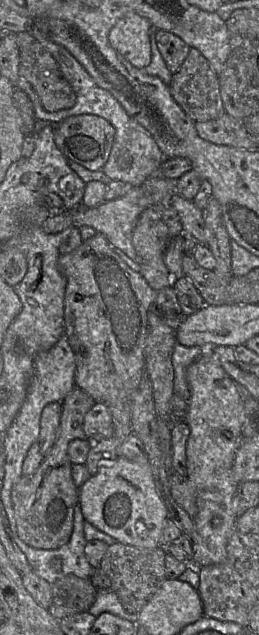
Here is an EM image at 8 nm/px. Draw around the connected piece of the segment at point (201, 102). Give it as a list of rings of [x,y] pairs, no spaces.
[[[190,48],[178,72],[172,75],[169,86],[173,99],[195,123],[213,121],[226,113],[220,96],[218,75],[196,48]]]

